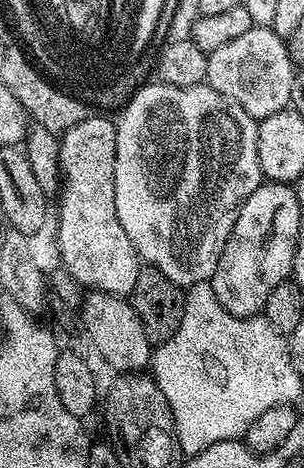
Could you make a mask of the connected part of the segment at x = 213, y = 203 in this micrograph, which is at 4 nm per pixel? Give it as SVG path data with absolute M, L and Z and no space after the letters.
M147 83L135 90L131 100L122 106L121 111L123 114L117 117L115 127L115 202L117 203L117 219L121 219L121 227L125 227L125 235L129 235L135 252L140 258L146 264L157 267L162 273L169 275L173 283L186 287L202 281L210 281L211 276L217 271L221 251L225 251L225 243L233 231L233 223L237 223L237 215L245 199L249 199L249 195L253 195L253 191L257 191L257 187L264 180L257 159L259 127L256 118L250 117L244 109L237 107L237 103L225 99L206 83L184 89L162 83Z

